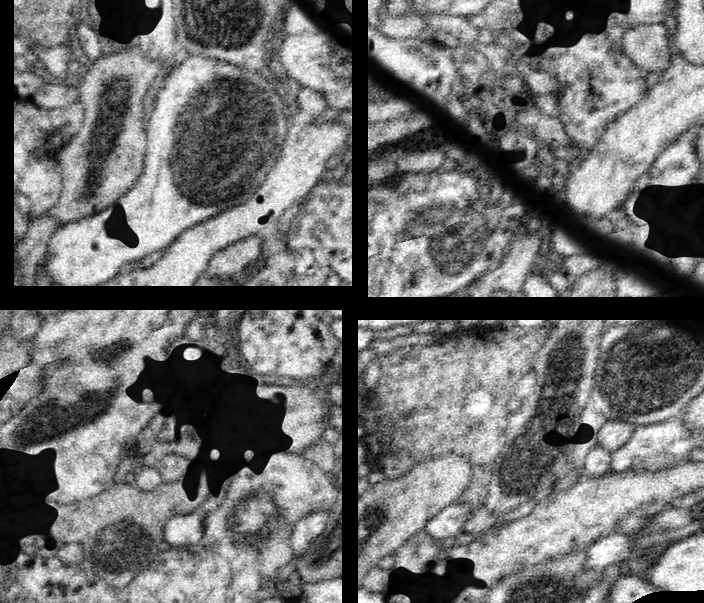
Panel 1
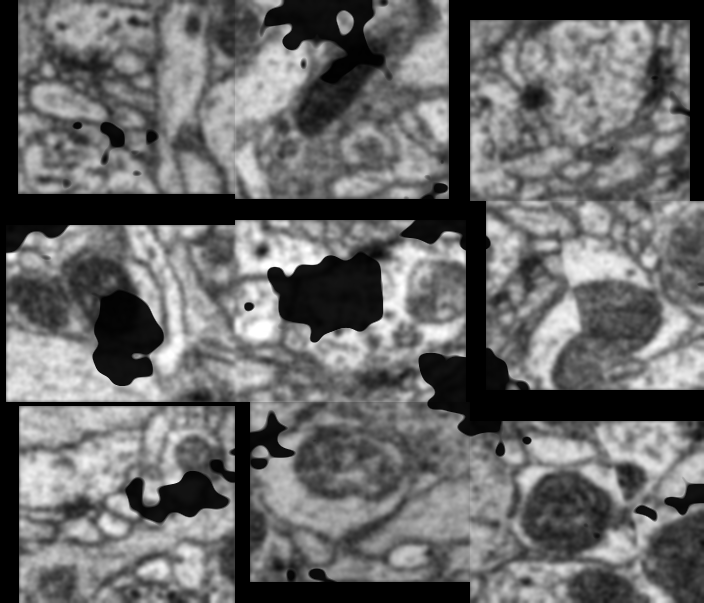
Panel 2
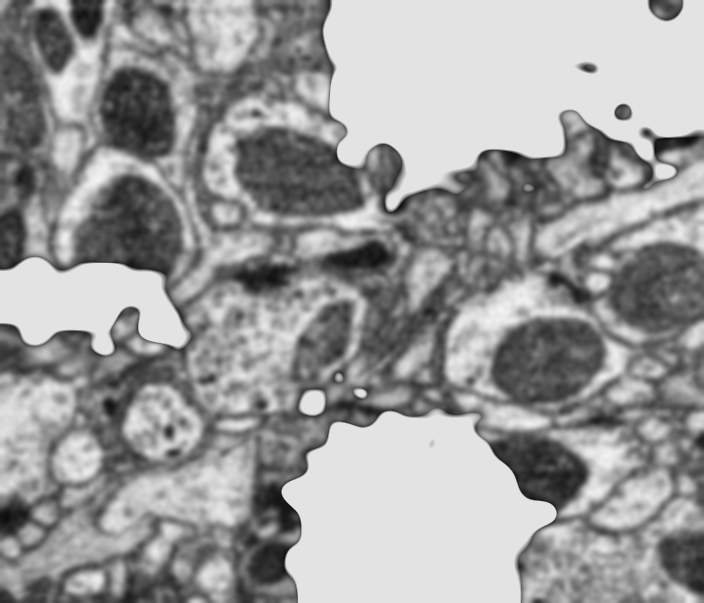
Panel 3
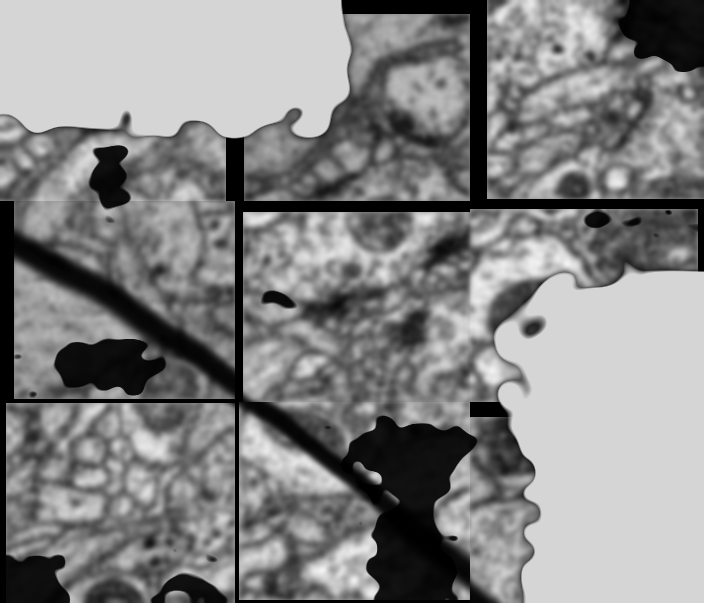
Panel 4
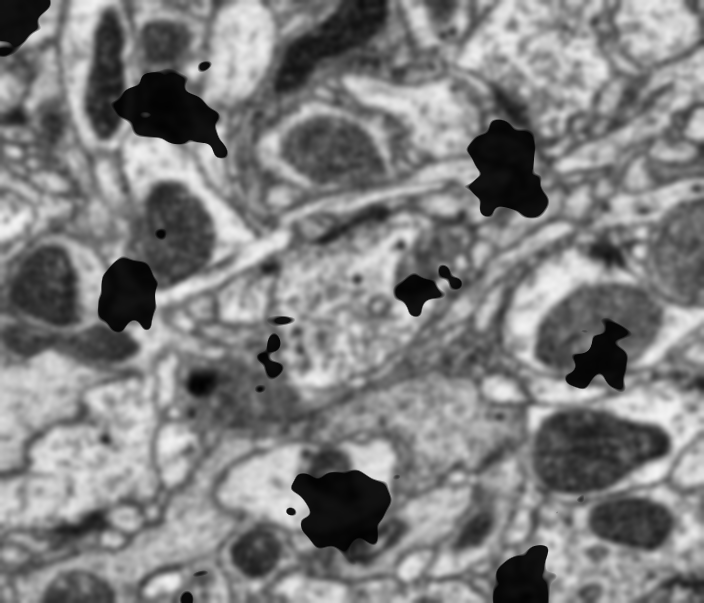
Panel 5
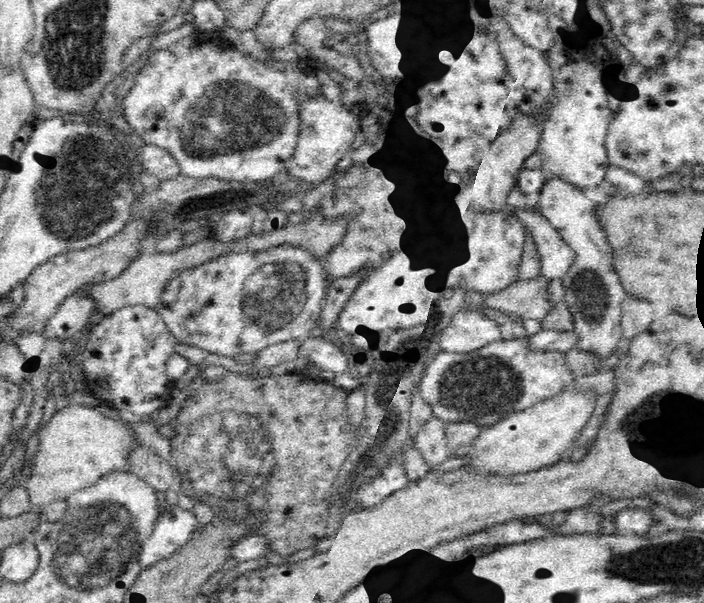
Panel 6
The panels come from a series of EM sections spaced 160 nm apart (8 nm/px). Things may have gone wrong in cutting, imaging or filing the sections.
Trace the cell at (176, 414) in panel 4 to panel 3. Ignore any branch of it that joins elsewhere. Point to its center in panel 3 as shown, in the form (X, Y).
(80, 457)

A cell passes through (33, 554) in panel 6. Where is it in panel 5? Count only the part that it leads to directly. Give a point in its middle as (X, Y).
(165, 584)

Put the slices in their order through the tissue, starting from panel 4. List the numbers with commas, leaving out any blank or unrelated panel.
4, 2, 5, 3, 1, 6

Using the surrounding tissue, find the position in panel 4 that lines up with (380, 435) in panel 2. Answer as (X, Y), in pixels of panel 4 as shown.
(306, 413)

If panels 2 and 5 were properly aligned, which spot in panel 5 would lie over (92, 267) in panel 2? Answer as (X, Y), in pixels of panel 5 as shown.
(51, 279)

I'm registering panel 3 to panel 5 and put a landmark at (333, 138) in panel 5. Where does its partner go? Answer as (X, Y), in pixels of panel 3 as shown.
(306, 155)

